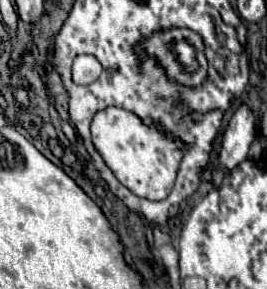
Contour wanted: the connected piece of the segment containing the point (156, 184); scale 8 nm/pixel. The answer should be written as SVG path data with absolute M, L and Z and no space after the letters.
M107 107L95 115L91 121L91 141L95 143L95 149L113 171L113 175L131 193L151 201L161 201L169 195L179 161L183 157L177 141L167 139L155 127L143 125L137 115L119 107Z

